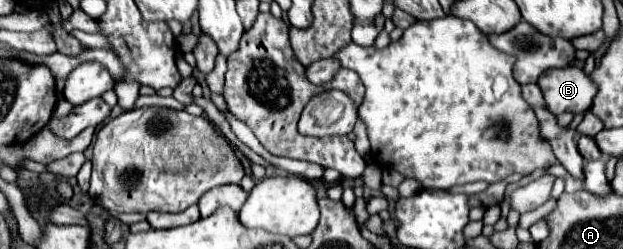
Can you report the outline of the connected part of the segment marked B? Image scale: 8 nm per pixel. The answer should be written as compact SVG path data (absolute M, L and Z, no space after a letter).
M575 65L547 69L543 77L539 77L539 87L543 89L543 97L555 115L565 111L583 113L591 109L597 95L597 85L581 67Z

